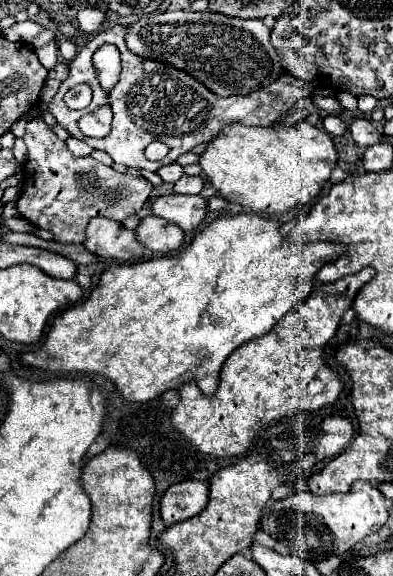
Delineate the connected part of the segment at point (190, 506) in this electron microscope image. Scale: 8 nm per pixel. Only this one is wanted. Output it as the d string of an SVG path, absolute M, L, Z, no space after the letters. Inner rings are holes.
M182 481L170 485L160 499L160 515L166 527L198 515L208 503L208 485L204 481Z

